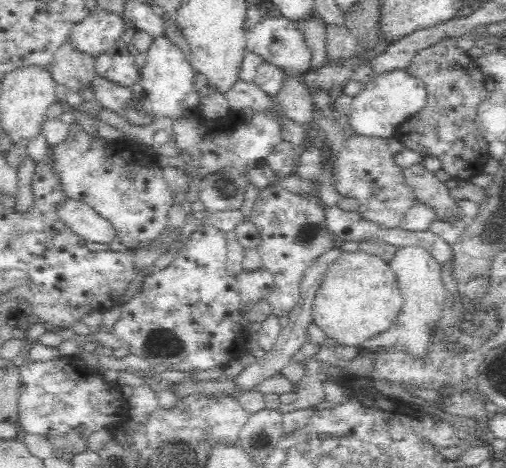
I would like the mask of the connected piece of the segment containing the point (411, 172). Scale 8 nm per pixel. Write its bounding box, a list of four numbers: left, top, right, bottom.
[401,163,459,219]

